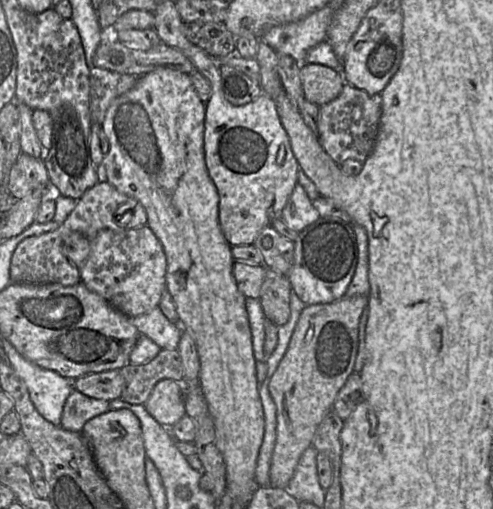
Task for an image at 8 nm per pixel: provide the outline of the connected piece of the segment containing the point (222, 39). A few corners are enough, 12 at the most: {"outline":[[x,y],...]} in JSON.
{"outline":[[184,22],[187,39],[213,59],[236,54],[224,23]]}

